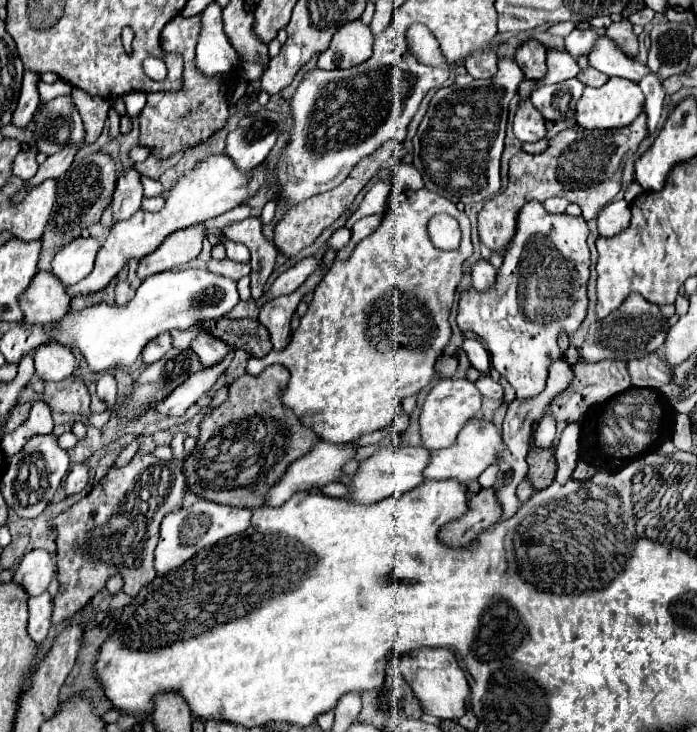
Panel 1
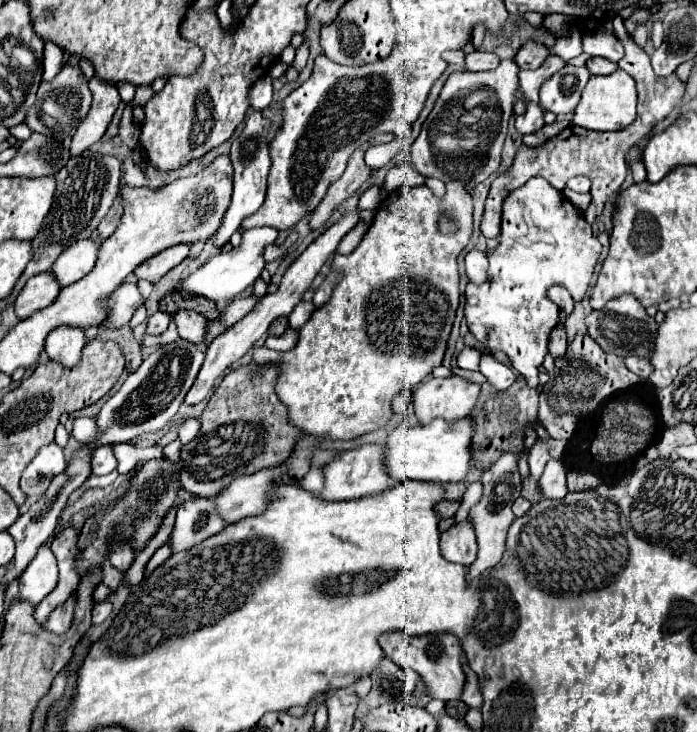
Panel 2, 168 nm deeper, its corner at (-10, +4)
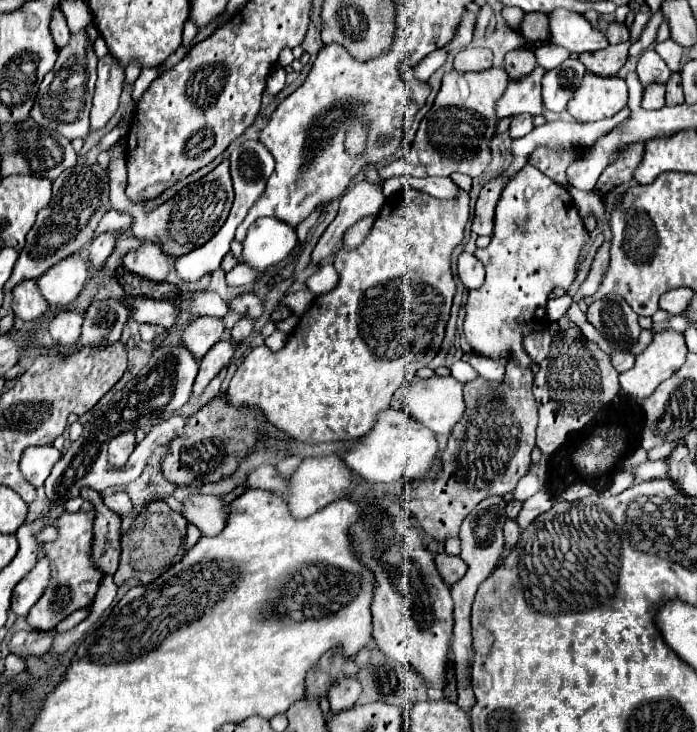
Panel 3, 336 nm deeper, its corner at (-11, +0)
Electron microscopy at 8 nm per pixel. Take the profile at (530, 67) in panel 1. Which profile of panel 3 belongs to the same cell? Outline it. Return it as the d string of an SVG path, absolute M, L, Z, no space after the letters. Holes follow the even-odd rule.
M515 49L505 55L505 71L509 79L523 79L537 67L535 55L531 49Z

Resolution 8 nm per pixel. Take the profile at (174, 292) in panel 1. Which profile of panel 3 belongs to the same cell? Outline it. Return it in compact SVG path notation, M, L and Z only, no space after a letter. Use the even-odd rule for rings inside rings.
M261 217L249 227L243 243L243 259L257 269L257 273L263 273L269 265L285 259L295 245L297 231L293 225L275 217Z

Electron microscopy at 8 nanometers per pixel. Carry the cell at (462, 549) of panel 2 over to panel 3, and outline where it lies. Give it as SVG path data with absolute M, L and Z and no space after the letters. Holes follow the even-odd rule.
M435 557L435 565L437 565L437 571L441 575L441 579L447 583L447 585L453 585L457 583L465 571L467 571L467 565L463 565L463 561L459 557Z

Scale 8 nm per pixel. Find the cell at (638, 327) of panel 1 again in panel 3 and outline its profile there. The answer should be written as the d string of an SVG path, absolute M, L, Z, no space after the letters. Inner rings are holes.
M607 295L591 303L587 307L587 321L605 335L615 351L629 351L641 333L635 311L619 295Z

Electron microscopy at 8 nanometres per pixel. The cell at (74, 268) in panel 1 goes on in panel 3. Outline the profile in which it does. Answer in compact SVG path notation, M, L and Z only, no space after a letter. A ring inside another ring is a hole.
M77 253L67 257L67 261L59 261L59 265L53 265L47 273L43 273L37 279L37 287L49 307L63 307L79 297L87 277L87 261Z

